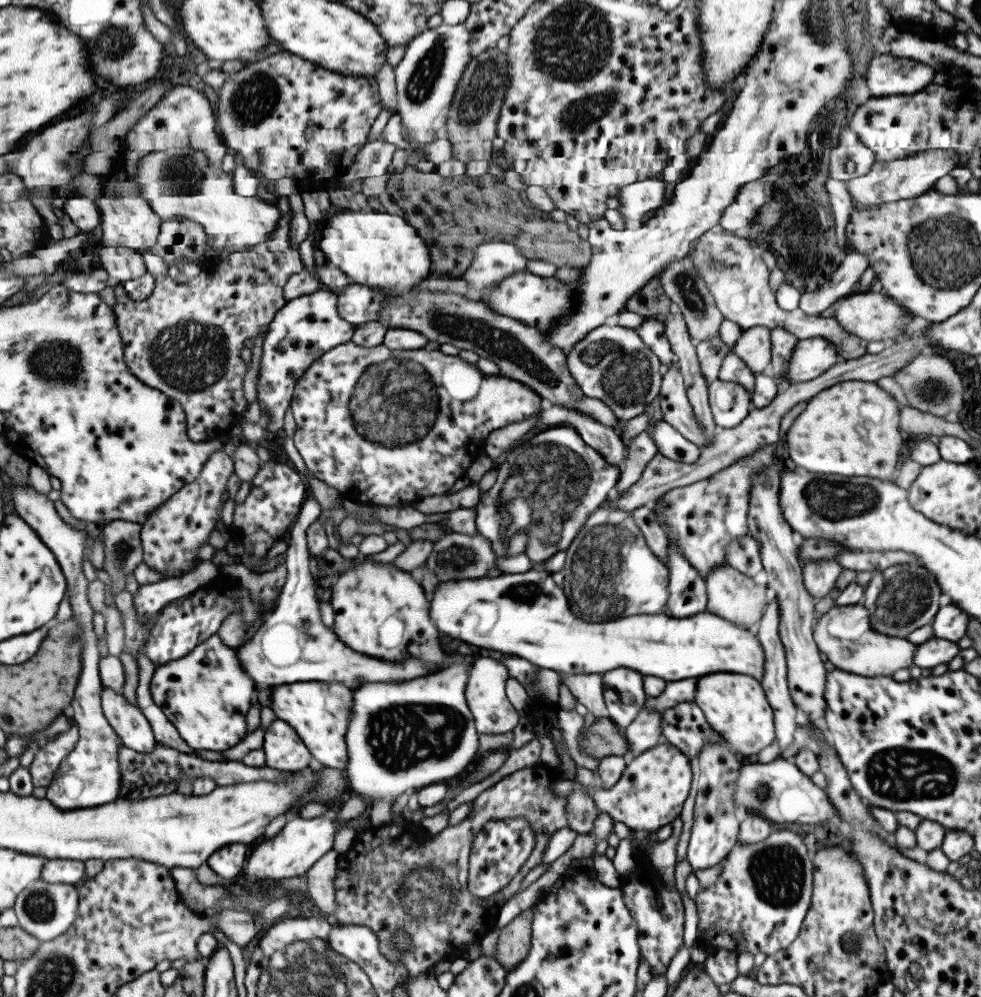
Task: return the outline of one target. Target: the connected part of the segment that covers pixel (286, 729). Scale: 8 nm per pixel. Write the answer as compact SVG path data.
M274 719L263 731L264 766L294 773L314 763L307 747L285 721Z

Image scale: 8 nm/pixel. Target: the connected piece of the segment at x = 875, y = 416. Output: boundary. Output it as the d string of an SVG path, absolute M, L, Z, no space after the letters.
M837 382L815 394L786 431L789 456L809 472L891 481L899 456L897 401L873 382Z

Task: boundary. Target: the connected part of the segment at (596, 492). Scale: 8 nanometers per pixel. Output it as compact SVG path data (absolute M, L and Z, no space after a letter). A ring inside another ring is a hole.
M567 425L547 428L535 435L528 435L523 440L519 441L521 442L519 446L513 447L515 450L510 449L503 458L499 459L495 468L497 475L494 484L479 495L476 505L472 508L475 511L475 529L489 541L496 556L502 556L506 552L512 536L517 531L521 529L527 531L527 535L537 540L535 542L537 548L535 546L531 546L531 550L525 548L524 554L533 564L533 568L543 570L540 564L555 552L565 550L587 517L604 504L604 500L616 486L620 470L617 466L605 463L603 457L583 443L579 434Z

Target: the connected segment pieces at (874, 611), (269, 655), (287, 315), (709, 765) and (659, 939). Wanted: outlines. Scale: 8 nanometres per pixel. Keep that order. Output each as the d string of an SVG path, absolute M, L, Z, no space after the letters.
M897 564L876 572L863 589L862 605L868 612L870 627L879 634L906 638L920 626L929 624L939 608L941 589L932 574L921 564Z
M309 497L302 502L301 508L294 523L287 531L287 548L284 552L284 565L286 570L285 582L278 594L276 604L269 616L261 623L257 632L251 638L244 641L236 647L237 659L239 665L246 672L246 675L254 682L255 688L261 686L275 686L282 684L291 684L295 681L321 681L321 682L341 682L350 684L354 678L362 678L364 682L397 682L409 681L413 678L426 676L431 666L419 662L419 658L407 658L403 662L383 662L377 658L369 658L365 654L355 652L341 642L337 635L329 627L321 623L319 619L318 602L315 597L313 578L309 571L309 559L311 558L306 545L306 530L319 517L321 510L319 503Z
M324 287L317 289L315 292L286 300L284 305L277 309L266 328L262 340L261 359L256 382L257 401L252 411L269 413L269 422L263 424L263 426L271 438L277 438L280 434L283 426L283 416L290 405L295 383L302 377L305 369L324 352L331 350L331 348L339 344L349 342L353 331L352 325L339 318L336 311L336 292L332 292Z
M710 742L698 754L699 777L693 804L690 836L686 860L691 873L710 868L724 860L729 849L737 842L738 822L733 802L734 782L739 776L740 764L725 742Z
M635 839L630 840L630 846L637 862L631 874L621 877L619 890L637 928L640 961L644 960L649 965L651 975L664 974L677 948L682 945L683 904L674 886L667 886L665 881L659 878Z

